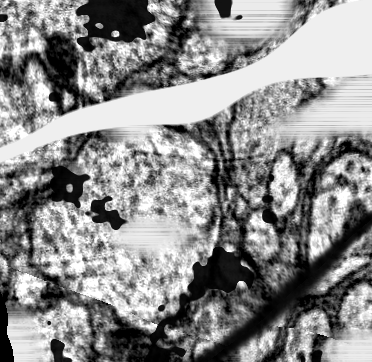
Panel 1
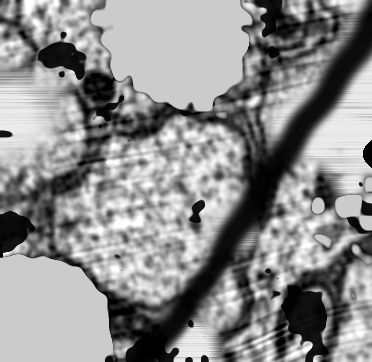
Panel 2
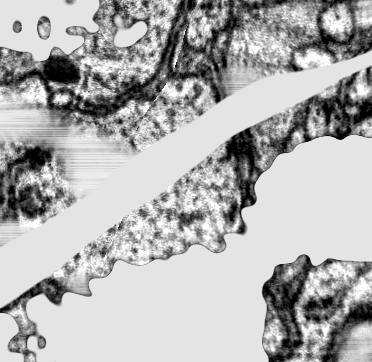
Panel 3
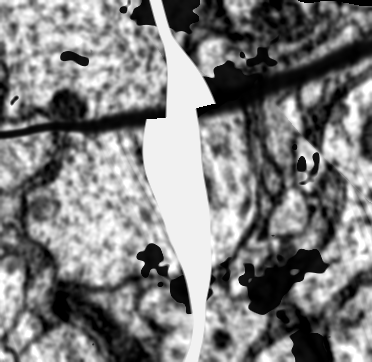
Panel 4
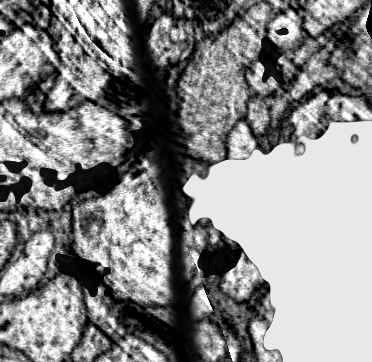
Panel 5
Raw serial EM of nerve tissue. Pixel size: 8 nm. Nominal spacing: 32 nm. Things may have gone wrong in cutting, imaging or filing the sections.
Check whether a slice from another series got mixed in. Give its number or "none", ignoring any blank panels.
none

